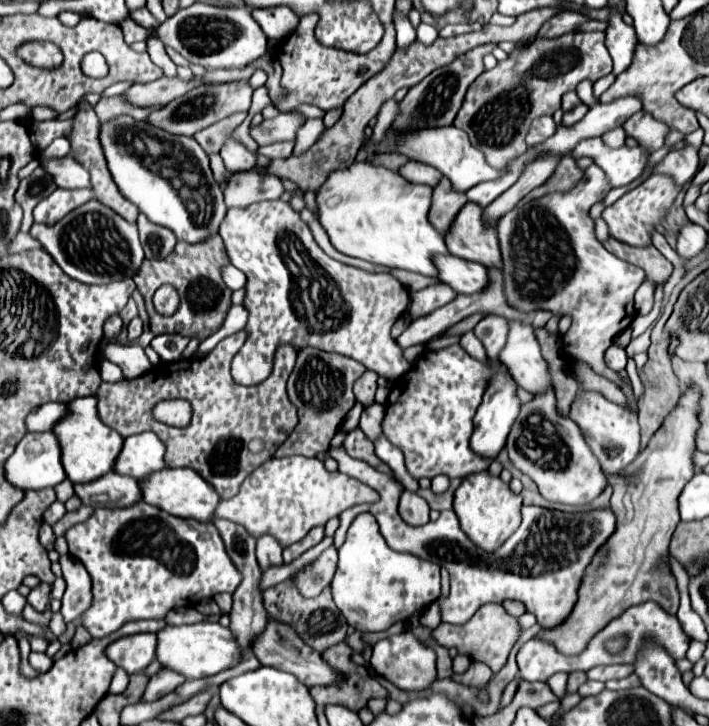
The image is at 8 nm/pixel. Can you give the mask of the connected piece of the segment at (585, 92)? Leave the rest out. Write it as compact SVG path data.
M581 81L579 85L577 85L577 95L579 95L579 99L585 103L585 105L593 105L595 103L595 97L593 97L593 89L591 89L591 81Z

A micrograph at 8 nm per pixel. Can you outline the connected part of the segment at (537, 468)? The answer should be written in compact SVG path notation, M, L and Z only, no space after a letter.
M549 387L543 393L535 393L529 403L521 405L519 417L515 419L509 435L507 435L507 453L509 461L527 477L535 481L539 493L547 501L583 505L591 503L605 487L607 479L601 471L599 461L587 449L579 427L557 411L555 391Z

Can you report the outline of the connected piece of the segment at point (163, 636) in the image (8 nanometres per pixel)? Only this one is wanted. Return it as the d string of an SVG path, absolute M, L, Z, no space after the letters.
M209 621L193 623L193 625L165 625L157 633L157 653L155 655L163 669L171 669L187 679L211 677L243 661L243 655L239 647L235 645L230 629L223 627L219 622Z

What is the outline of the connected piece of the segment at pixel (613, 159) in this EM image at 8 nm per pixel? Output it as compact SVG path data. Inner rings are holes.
M601 137L593 139L583 139L571 153L575 159L581 157L593 157L595 163L605 171L611 187L623 187L637 179L645 165L647 165L647 151L641 147L627 147L623 145L621 149L609 149L603 145Z

